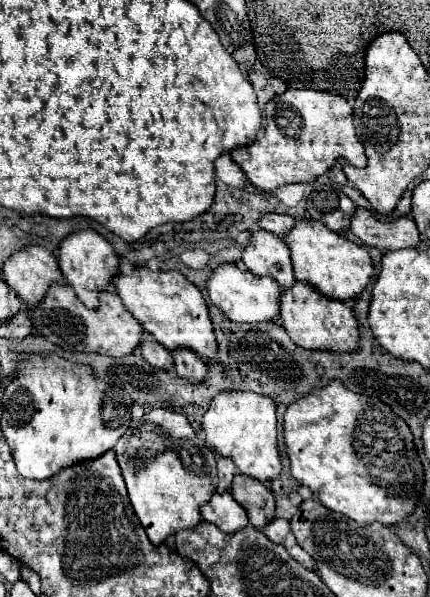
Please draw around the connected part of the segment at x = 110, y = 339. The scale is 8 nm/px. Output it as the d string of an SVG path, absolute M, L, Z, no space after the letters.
M52 285L46 299L34 311L28 313L34 319L34 331L50 339L64 351L86 351L110 357L124 357L130 355L142 343L144 329L140 329L140 321L124 307L122 299L114 293L100 293L100 309L92 311L82 305L70 285Z

